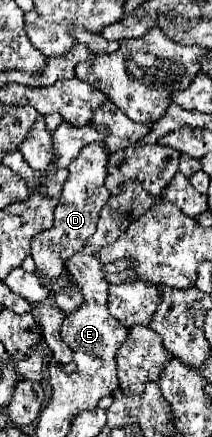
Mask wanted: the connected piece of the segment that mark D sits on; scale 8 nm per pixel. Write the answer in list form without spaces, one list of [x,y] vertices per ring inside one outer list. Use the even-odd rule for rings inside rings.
[[[102,142],[86,144],[80,154],[70,162],[68,166],[68,178],[62,186],[60,200],[54,208],[54,226],[32,242],[32,258],[36,262],[36,268],[44,278],[58,278],[58,272],[62,272],[64,260],[68,260],[72,254],[80,252],[86,244],[86,240],[96,232],[96,222],[102,206],[110,198],[110,192],[104,186],[104,166],[108,162],[108,150]]]

